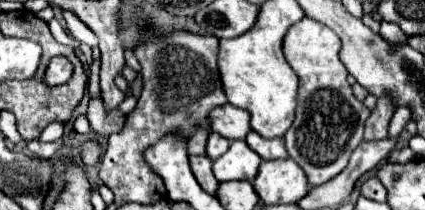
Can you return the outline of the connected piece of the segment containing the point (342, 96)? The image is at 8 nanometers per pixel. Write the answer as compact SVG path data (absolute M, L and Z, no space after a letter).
M302 18L292 24L284 36L284 56L298 74L298 104L294 124L284 134L288 156L306 172L310 184L324 184L340 174L352 150L362 142L364 122L370 110L354 98L346 82L348 70L338 58L338 36L312 18Z

